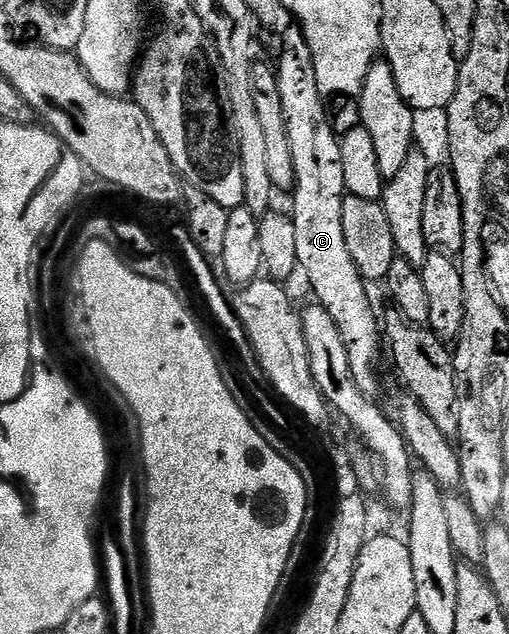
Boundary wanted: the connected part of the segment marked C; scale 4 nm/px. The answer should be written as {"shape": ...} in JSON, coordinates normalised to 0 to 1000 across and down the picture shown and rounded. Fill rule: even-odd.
{"shape":[[[574,43],[564,52],[564,69],[556,74],[556,82],[548,87],[548,99],[544,98],[544,134],[552,134],[552,172],[560,178],[560,191],[568,203],[568,235],[576,241],[576,267],[580,268],[580,292],[576,297],[576,309],[580,315],[572,320],[568,338],[576,349],[576,361],[583,372],[583,405],[587,407],[585,426],[603,432],[603,440],[611,445],[611,459],[619,464],[617,470],[646,494],[646,500],[654,500],[654,506],[662,506],[662,519],[670,519],[670,538],[678,538],[678,550],[686,550],[686,576],[694,576],[694,598],[701,601],[705,612],[719,623],[731,626],[743,625],[745,617],[745,547],[749,554],[749,503],[737,498],[737,491],[729,486],[729,478],[721,473],[723,448],[705,435],[701,418],[694,418],[694,405],[686,405],[686,393],[678,393],[678,366],[670,355],[670,323],[674,322],[674,309],[682,306],[678,298],[678,271],[670,268],[670,229],[666,227],[668,215],[654,210],[654,203],[642,189],[642,166],[639,151],[623,140],[623,115],[615,109],[615,90],[607,84],[607,71],[595,58],[595,50]]]}

